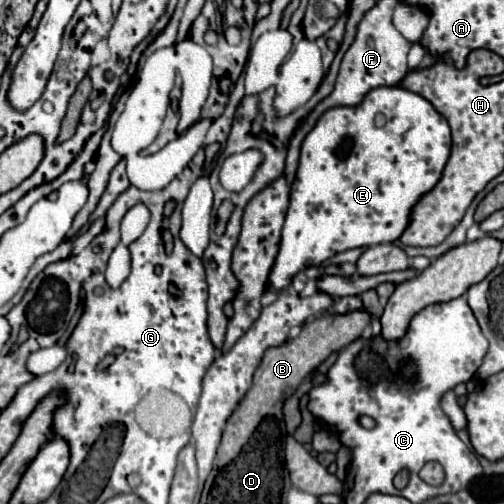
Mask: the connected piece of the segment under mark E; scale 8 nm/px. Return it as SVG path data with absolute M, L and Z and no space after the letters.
M378 87L356 107L326 111L302 143L300 165L282 229L282 245L268 277L268 289L280 291L288 287L298 271L320 265L340 251L396 241L408 227L408 215L416 199L438 183L450 157L450 147L452 139L446 119L430 101L404 87Z

